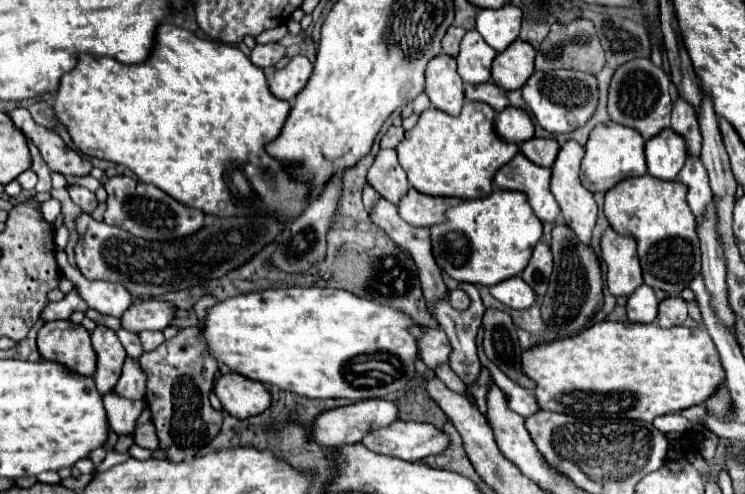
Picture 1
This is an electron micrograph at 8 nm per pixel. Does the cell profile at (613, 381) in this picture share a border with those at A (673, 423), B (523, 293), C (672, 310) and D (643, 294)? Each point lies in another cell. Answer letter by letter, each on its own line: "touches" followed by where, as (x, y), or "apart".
A: touches (665, 413)
B: apart
C: touches (667, 327)
D: touches (641, 323)

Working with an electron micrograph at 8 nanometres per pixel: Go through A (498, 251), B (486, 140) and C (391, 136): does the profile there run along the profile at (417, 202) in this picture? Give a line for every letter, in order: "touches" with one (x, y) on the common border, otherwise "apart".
A: touches (444, 219)
B: touches (427, 193)
C: apart

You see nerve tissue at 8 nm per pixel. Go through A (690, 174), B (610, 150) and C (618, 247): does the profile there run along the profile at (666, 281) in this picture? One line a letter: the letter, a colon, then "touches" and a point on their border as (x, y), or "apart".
A: touches (687, 202)
B: touches (624, 179)
C: touches (636, 249)

